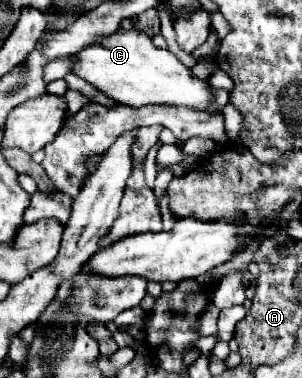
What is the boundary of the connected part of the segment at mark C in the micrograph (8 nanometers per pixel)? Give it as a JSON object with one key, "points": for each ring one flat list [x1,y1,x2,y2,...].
{"points":[[118,29,112,35,100,37,86,49,72,55,70,71,122,105,142,107,150,103,164,103,216,111,216,107,210,105,212,93,208,83,196,79,192,71,178,61,176,55,166,49,156,49,150,37,136,29]]}

